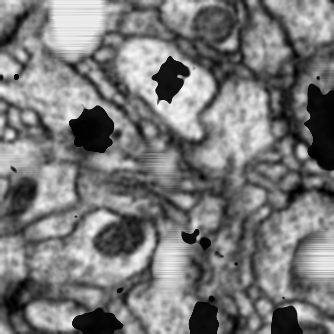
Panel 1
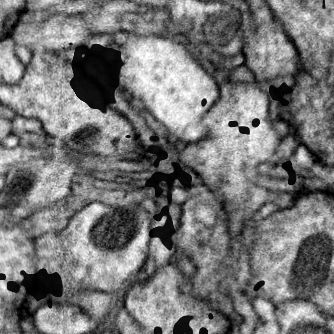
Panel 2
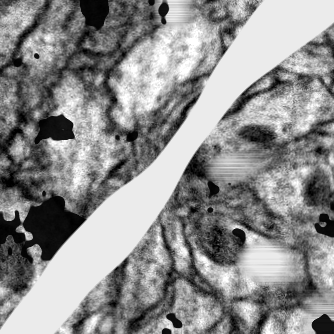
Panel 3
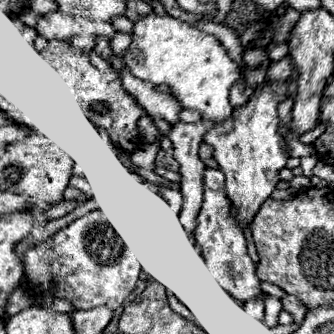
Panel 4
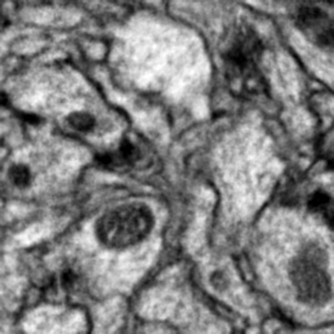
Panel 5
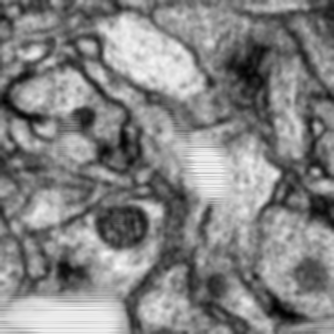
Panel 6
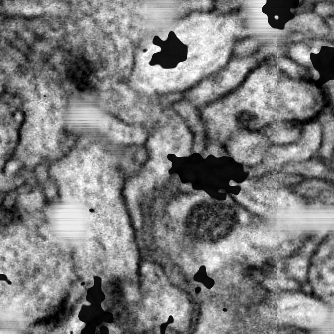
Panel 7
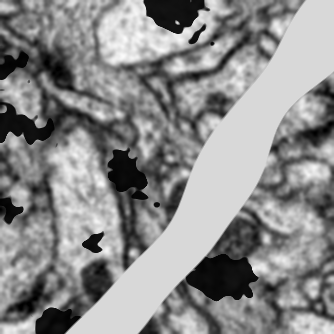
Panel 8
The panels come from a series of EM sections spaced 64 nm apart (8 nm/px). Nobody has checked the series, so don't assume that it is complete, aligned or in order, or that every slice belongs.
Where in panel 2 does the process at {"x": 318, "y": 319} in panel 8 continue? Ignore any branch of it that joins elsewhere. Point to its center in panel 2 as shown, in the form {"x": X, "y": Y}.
{"x": 58, "y": 321}

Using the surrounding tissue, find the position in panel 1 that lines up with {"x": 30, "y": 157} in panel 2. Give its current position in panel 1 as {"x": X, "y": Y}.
{"x": 30, "y": 153}

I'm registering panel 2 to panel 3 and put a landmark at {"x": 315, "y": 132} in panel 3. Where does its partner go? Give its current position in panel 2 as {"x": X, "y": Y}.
{"x": 38, "y": 130}

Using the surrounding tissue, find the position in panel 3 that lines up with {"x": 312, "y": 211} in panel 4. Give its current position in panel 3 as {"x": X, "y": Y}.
{"x": 7, "y": 210}

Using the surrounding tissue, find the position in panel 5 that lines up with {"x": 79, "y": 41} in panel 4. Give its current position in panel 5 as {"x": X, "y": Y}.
{"x": 53, "y": 53}

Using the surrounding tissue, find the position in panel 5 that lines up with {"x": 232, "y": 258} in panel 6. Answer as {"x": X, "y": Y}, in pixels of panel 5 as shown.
{"x": 234, "y": 259}

